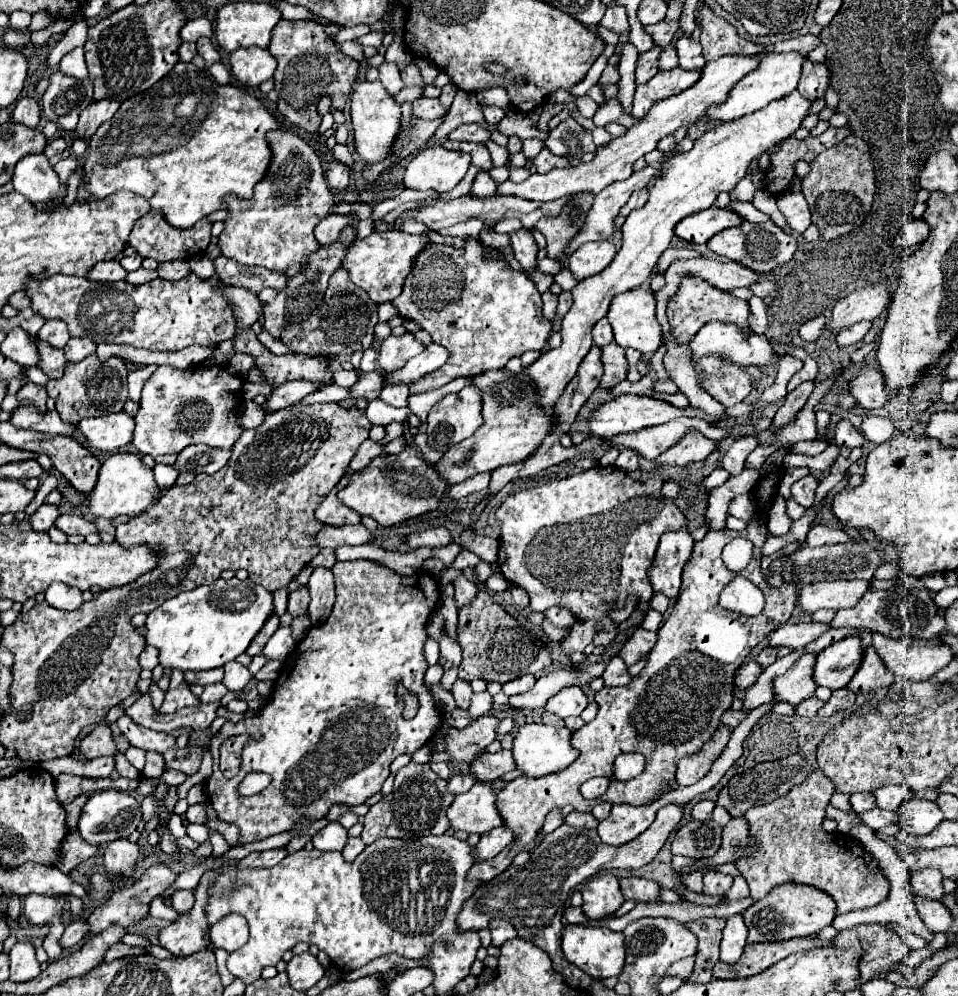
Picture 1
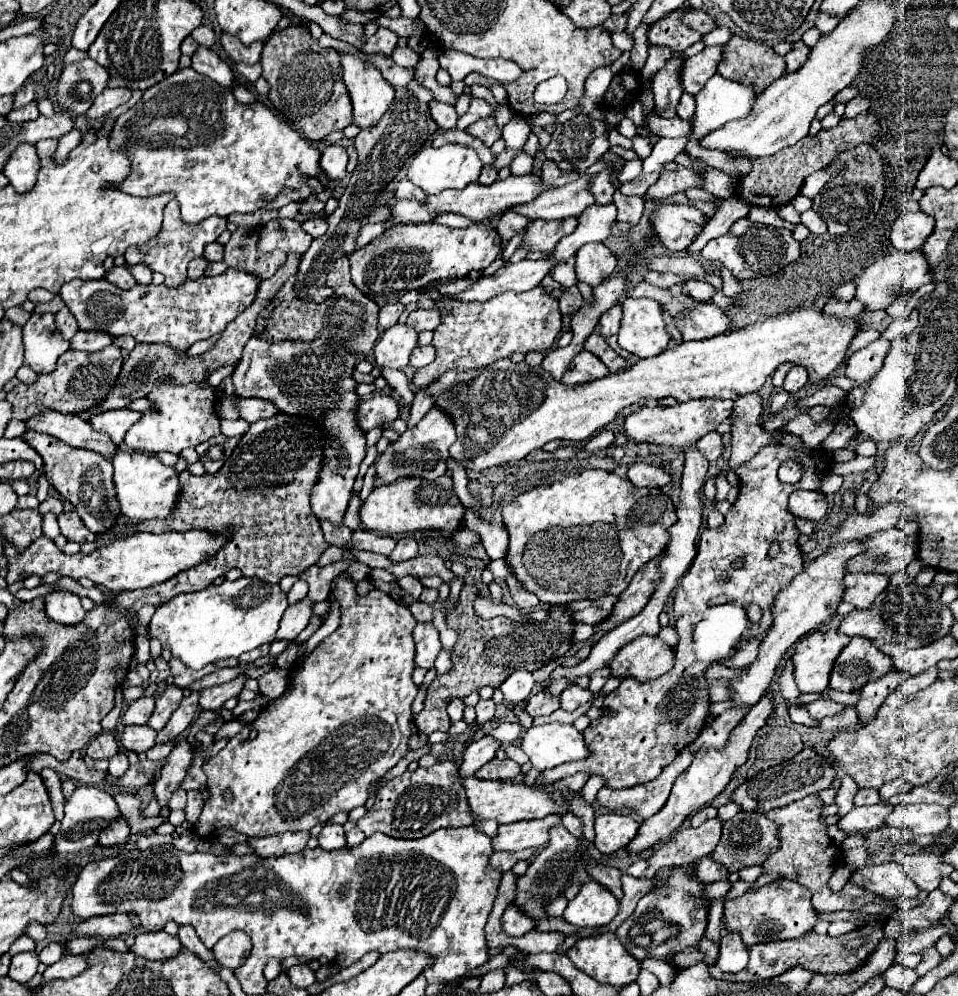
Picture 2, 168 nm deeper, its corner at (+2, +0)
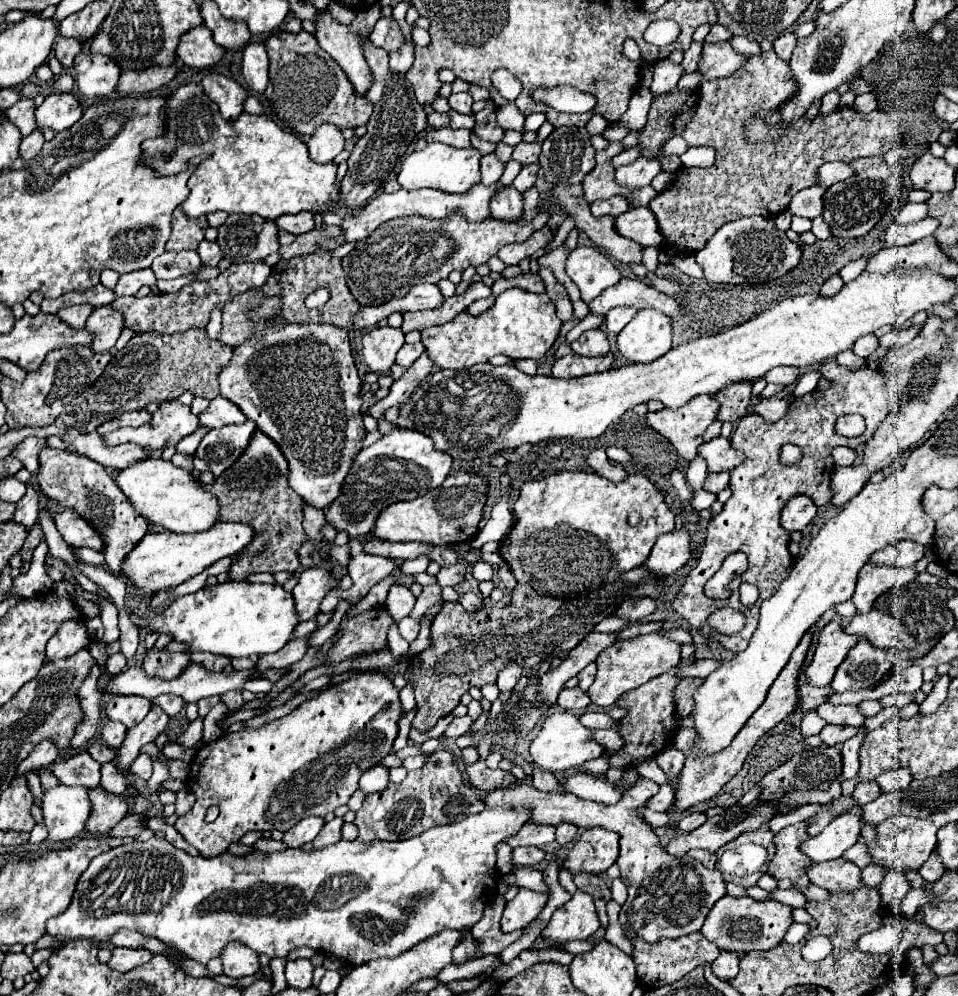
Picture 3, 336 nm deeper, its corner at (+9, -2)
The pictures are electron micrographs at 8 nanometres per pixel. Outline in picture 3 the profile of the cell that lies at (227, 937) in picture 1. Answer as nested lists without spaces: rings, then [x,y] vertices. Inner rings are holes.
[[[232,942],[226,948],[222,948],[220,960],[224,974],[230,978],[242,978],[248,974],[256,974],[260,970],[258,954],[240,942]]]

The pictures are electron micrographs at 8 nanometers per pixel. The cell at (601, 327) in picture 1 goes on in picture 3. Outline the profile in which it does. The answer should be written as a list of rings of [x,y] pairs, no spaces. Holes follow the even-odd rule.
[[[612,308],[604,316],[604,330],[608,334],[620,334],[620,330],[632,320],[638,308]]]

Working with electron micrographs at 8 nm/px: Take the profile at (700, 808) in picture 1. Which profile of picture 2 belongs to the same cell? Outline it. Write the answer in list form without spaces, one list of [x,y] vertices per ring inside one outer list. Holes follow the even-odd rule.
[[[705,806],[705,808],[701,808],[701,810],[697,810],[697,812],[693,814],[691,826],[701,826],[703,822],[707,822],[707,820],[711,820],[711,818],[715,818],[715,816],[717,816],[717,808]]]

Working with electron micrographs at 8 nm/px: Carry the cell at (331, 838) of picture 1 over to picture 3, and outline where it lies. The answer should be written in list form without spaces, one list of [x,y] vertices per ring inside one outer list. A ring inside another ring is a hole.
[[[334,818],[332,822],[326,822],[324,828],[318,832],[318,836],[312,840],[314,848],[326,848],[340,842],[340,828],[342,828],[342,818]]]

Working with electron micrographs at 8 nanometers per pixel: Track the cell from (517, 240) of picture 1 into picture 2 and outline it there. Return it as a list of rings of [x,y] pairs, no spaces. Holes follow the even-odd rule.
[[[507,210],[507,212],[499,218],[499,222],[497,222],[497,232],[499,232],[501,238],[507,242],[507,240],[511,240],[515,234],[519,234],[519,232],[525,228],[527,222],[529,222],[529,220],[527,220],[525,216],[521,216],[521,214],[513,212],[513,210]]]

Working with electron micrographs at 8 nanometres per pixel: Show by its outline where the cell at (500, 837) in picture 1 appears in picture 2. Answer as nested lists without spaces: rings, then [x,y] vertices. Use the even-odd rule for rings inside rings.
[[[547,816],[543,820],[521,820],[499,826],[499,834],[493,838],[493,846],[495,850],[541,848],[549,842],[549,828],[559,822],[561,816]]]

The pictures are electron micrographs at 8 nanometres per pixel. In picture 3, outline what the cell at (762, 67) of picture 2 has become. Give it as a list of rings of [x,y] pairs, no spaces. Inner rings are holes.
[[[762,52],[756,56],[748,56],[744,66],[736,70],[728,78],[716,78],[716,80],[706,80],[700,84],[700,98],[702,102],[698,104],[696,114],[692,120],[684,126],[682,138],[690,146],[712,146],[716,150],[716,162],[710,168],[682,168],[680,174],[676,176],[674,184],[666,188],[662,194],[658,194],[650,202],[650,210],[656,214],[660,230],[664,232],[666,244],[664,250],[672,256],[686,254],[686,252],[698,252],[704,248],[704,244],[710,240],[710,236],[726,222],[740,220],[746,216],[766,216],[772,218],[778,212],[786,210],[792,196],[808,186],[814,184],[814,174],[816,168],[822,166],[824,162],[852,162],[854,158],[860,156],[878,156],[886,154],[888,150],[896,148],[902,144],[902,138],[896,130],[896,122],[882,110],[872,110],[868,114],[854,112],[852,108],[838,108],[830,116],[818,116],[814,122],[808,120],[798,120],[784,138],[776,144],[746,144],[744,134],[742,134],[742,122],[754,112],[776,112],[784,100],[788,100],[796,92],[796,82],[790,74],[790,66],[776,56],[776,52]]]

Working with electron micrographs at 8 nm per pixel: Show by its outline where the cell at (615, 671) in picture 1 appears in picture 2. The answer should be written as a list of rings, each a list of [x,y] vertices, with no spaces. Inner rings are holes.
[[[605,666],[605,668],[599,668],[599,670],[595,670],[591,676],[589,676],[589,690],[593,692],[593,694],[597,694],[601,688],[603,688],[603,684],[607,682],[607,678],[609,678],[609,668]]]

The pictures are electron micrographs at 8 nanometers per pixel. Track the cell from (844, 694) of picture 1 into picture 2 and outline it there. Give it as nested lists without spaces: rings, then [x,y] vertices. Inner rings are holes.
[[[847,706],[843,712],[839,712],[839,714],[831,716],[831,718],[823,718],[819,726],[821,726],[821,730],[831,730],[831,732],[837,732],[839,728],[853,730],[857,724],[859,724],[859,718],[857,718],[855,708]]]

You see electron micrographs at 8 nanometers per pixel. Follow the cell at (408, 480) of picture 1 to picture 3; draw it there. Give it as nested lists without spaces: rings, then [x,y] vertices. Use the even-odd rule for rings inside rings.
[[[454,472],[444,484],[414,500],[390,504],[380,512],[372,528],[372,536],[388,542],[426,542],[426,544],[458,544],[468,542],[478,530],[482,508],[486,502],[486,480],[472,472]]]

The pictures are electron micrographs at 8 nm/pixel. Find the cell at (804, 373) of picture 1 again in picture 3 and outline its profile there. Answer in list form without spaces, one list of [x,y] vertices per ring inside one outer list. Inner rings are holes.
[[[780,366],[780,368],[774,368],[770,370],[764,380],[766,382],[772,382],[772,384],[780,384],[780,386],[788,386],[792,382],[796,382],[800,376],[800,370],[798,368],[792,368],[792,366]]]

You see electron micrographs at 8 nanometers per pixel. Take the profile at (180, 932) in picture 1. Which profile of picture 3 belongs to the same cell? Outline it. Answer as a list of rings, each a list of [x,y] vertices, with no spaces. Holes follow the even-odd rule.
[[[112,948],[112,958],[108,962],[108,966],[112,970],[118,970],[118,972],[128,972],[136,966],[142,966],[146,962],[152,960],[152,954],[150,952],[144,952],[144,948],[140,950],[132,950],[132,948]]]

